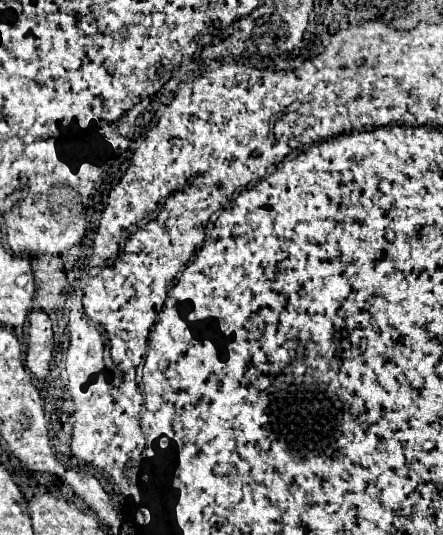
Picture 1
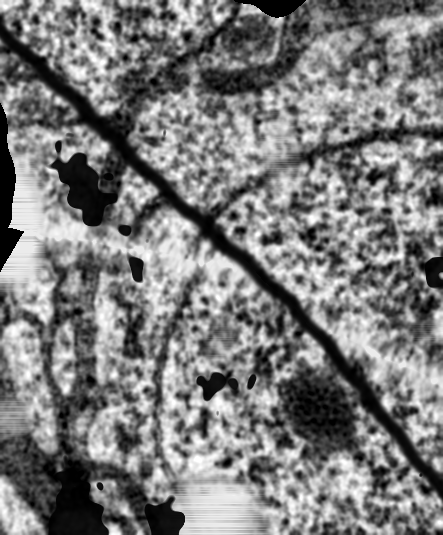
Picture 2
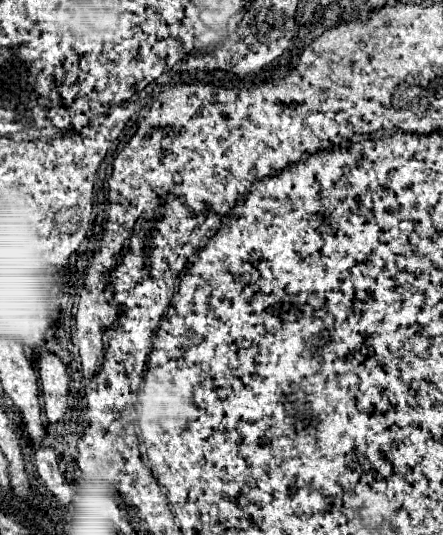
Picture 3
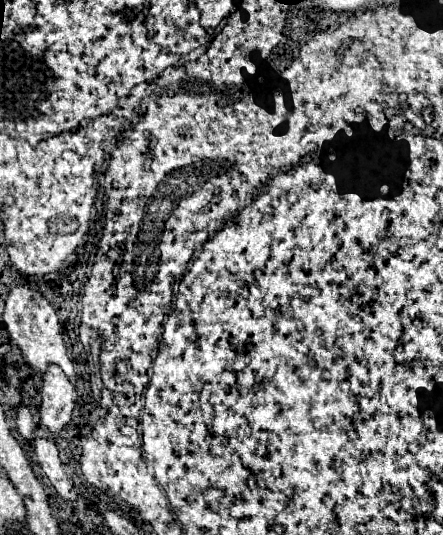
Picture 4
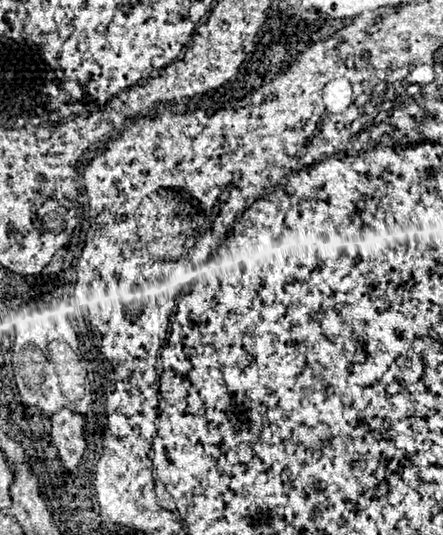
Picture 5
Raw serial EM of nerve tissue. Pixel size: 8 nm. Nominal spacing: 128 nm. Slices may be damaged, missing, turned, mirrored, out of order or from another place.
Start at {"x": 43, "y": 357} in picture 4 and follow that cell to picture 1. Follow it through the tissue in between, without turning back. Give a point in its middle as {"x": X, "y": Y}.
{"x": 13, "y": 283}

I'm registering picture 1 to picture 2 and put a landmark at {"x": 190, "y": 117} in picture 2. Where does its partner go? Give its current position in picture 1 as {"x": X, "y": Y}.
{"x": 212, "y": 104}

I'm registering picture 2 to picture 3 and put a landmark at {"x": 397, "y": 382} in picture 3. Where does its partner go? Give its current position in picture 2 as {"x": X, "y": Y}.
{"x": 388, "y": 396}

